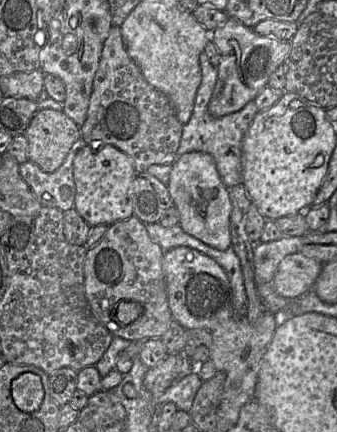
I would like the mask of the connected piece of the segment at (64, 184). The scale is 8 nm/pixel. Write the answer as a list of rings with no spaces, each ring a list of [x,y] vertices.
[[[78,146],[72,148],[63,164],[54,172],[44,172],[30,160],[21,163],[19,172],[30,186],[41,206],[58,208],[65,212],[74,207],[76,186],[73,163]]]

